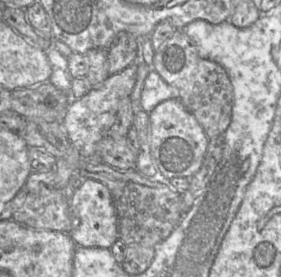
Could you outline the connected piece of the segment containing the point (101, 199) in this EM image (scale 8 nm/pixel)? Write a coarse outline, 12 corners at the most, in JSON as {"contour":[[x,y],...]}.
{"contour":[[87,178],[73,194],[70,237],[110,249],[118,240],[112,196]]}

